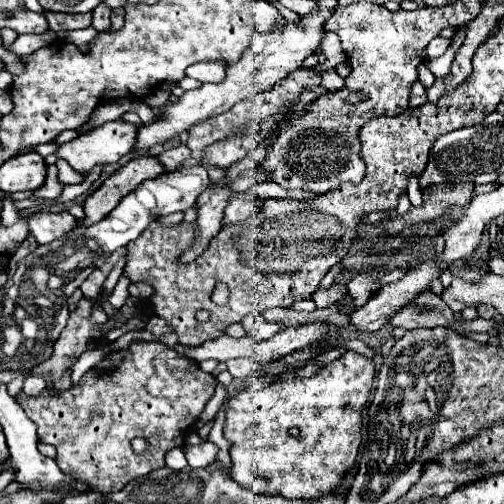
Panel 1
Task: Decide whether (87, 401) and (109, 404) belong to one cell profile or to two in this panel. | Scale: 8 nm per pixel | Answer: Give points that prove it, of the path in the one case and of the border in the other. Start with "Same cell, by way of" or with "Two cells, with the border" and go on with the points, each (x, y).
Same cell, by way of (96, 407)

